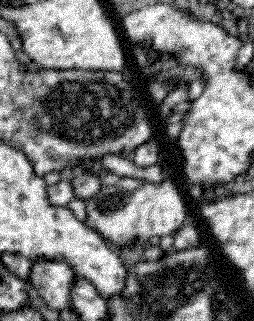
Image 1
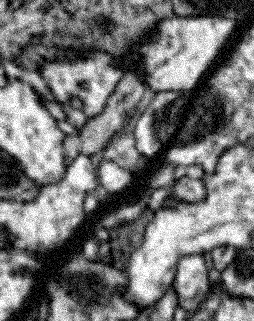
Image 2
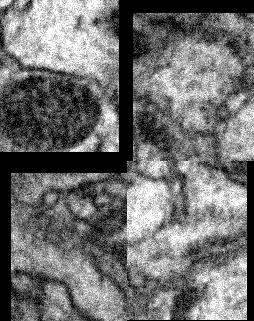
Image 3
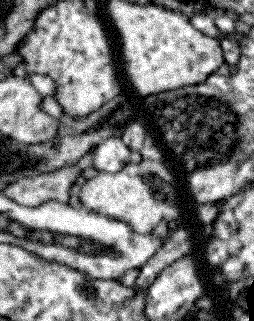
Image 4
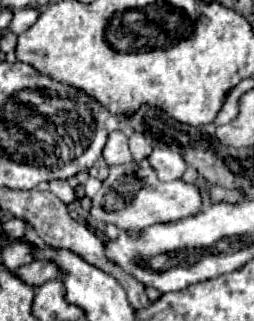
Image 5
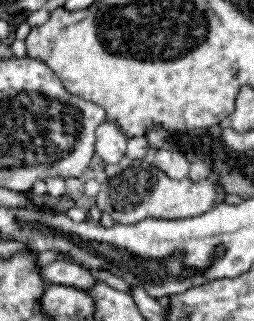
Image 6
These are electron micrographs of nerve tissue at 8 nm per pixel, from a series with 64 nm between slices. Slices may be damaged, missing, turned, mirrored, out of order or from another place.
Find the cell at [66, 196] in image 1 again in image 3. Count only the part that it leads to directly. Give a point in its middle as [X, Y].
[41, 226]

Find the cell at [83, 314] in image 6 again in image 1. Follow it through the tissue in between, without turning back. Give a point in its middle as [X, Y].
[52, 279]

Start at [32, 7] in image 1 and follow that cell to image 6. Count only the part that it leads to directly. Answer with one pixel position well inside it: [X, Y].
[151, 52]

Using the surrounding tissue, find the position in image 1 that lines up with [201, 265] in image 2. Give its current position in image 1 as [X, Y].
[43, 273]

